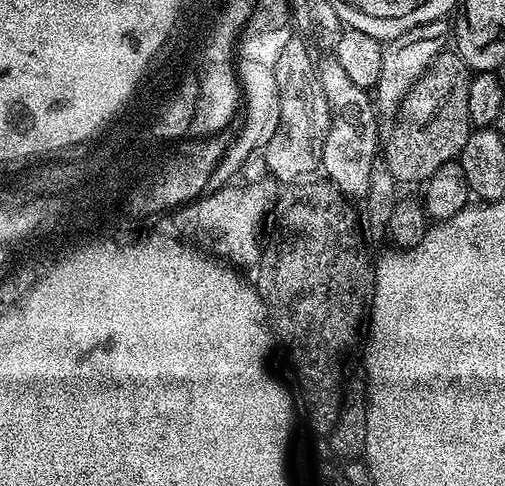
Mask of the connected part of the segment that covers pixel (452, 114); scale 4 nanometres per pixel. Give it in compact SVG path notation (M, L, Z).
M445 51L436 58L436 62L424 72L410 87L406 99L395 114L396 126L392 134L387 134L384 145L384 160L389 171L396 176L397 182L428 180L438 167L459 158L466 139L473 131L473 124L468 118L468 100L470 83L474 76L455 51Z

